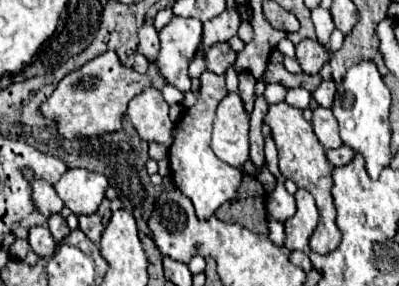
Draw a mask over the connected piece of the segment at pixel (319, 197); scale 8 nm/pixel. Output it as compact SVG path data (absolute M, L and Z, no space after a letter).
M286 101L282 103L274 103L268 107L268 113L264 117L264 123L270 125L272 129L272 139L276 143L278 149L278 159L280 159L280 171L286 179L292 179L298 187L308 189L314 199L316 199L316 207L320 213L320 221L310 237L310 247L316 253L330 253L332 249L338 247L341 242L342 234L338 231L334 219L336 219L336 209L332 203L332 167L326 159L324 147L320 145L318 137L312 131L312 125L304 119L302 109L296 109L292 105L288 105Z

